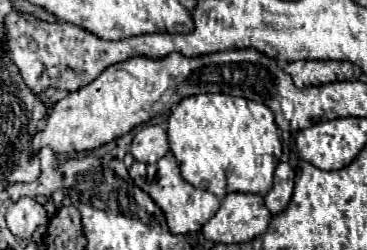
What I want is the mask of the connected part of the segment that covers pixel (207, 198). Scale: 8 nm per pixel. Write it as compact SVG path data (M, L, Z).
M171 152L165 154L165 158L161 158L155 164L133 162L133 166L129 168L129 174L133 182L141 190L145 190L155 200L155 204L165 212L169 230L173 234L189 234L189 232L201 230L201 226L219 210L219 200L215 194L211 194L209 190L199 190L183 180L179 172L179 164Z

